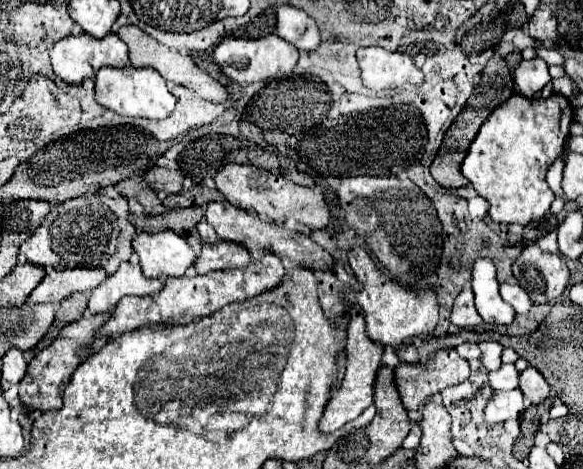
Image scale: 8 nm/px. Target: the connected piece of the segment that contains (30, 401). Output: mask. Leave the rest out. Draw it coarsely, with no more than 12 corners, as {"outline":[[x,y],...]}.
{"outline":[[111,312],[61,328],[19,382],[33,410],[59,410],[73,372],[109,340]]}

